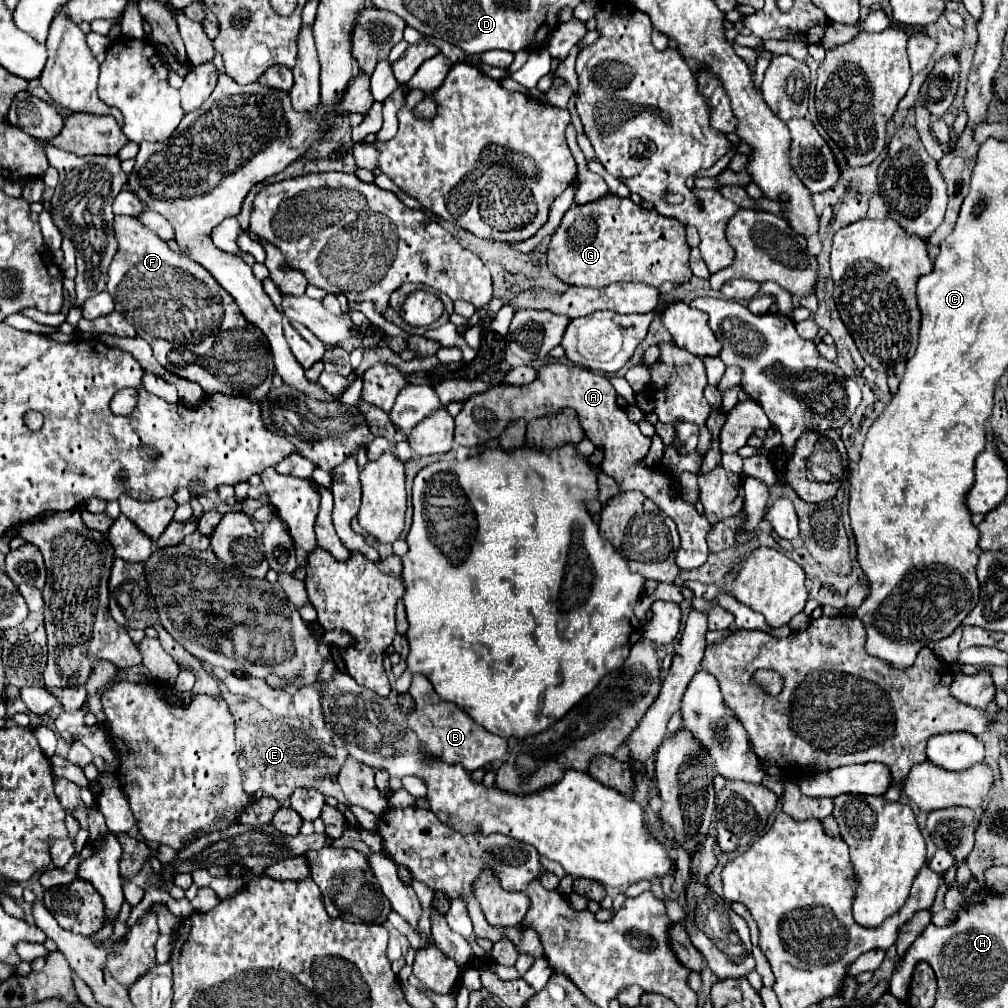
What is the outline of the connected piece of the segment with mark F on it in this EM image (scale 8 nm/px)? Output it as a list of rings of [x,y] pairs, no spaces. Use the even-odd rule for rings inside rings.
[[[116,216],[114,232],[118,238],[118,250],[108,270],[106,290],[114,298],[116,310],[122,312],[126,320],[136,328],[136,334],[152,346],[154,358],[172,374],[190,382],[198,382],[206,396],[220,392],[226,396],[246,396],[262,400],[272,386],[272,354],[266,346],[266,338],[262,338],[262,332],[244,320],[234,298],[214,280],[214,276],[204,266],[172,252],[166,242],[158,240],[146,226],[142,226],[134,218]]]

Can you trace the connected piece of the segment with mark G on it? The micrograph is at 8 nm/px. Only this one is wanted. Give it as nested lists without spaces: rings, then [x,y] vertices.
[[[606,194],[598,202],[574,204],[554,230],[546,260],[552,274],[562,282],[588,288],[604,288],[614,282],[646,282],[654,288],[664,282],[684,284],[692,278],[688,266],[690,246],[678,220],[646,210],[630,198]]]

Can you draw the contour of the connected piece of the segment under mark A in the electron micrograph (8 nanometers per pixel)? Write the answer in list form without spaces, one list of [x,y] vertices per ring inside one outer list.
[[[560,362],[542,366],[538,370],[538,378],[532,384],[514,386],[514,384],[498,384],[490,386],[482,394],[474,394],[474,398],[468,398],[464,402],[462,412],[456,416],[456,430],[454,430],[454,442],[462,446],[478,446],[480,444],[480,430],[482,430],[482,444],[488,438],[498,438],[500,432],[508,426],[512,418],[538,418],[546,414],[556,414],[560,408],[570,406],[578,412],[580,426],[586,432],[586,438],[592,440],[596,446],[604,448],[604,460],[602,460],[602,472],[612,476],[622,490],[638,490],[652,498],[678,526],[682,546],[676,554],[676,564],[682,570],[694,570],[702,566],[708,558],[708,546],[706,546],[706,534],[710,530],[710,522],[696,512],[696,508],[688,502],[684,502],[676,488],[674,480],[646,464],[642,464],[644,456],[650,450],[650,438],[642,436],[638,426],[632,424],[622,408],[616,404],[616,390],[610,384],[610,380],[602,374],[594,374],[580,366],[566,366]]]

